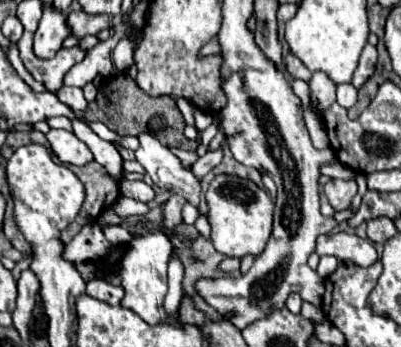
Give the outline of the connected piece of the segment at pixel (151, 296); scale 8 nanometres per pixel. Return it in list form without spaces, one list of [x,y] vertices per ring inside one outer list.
[[[149,233],[141,237],[133,237],[129,243],[129,251],[125,259],[121,259],[121,287],[125,297],[121,299],[121,307],[135,311],[145,323],[157,325],[167,321],[167,313],[163,307],[167,295],[167,263],[173,251],[173,243],[167,233]]]

